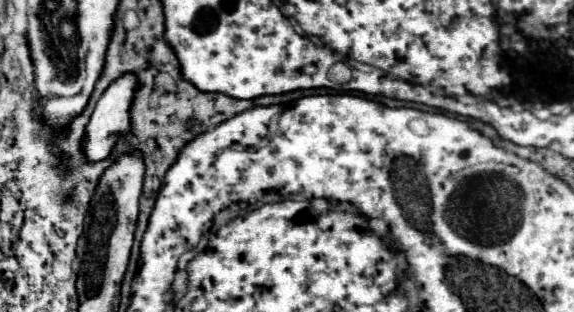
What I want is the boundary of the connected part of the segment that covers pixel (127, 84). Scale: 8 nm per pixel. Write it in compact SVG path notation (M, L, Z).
M123 75L115 83L111 83L107 87L107 91L101 95L89 123L85 125L85 139L81 143L81 151L85 153L89 163L105 159L111 153L111 149L113 149L115 141L119 139L119 135L125 135L129 131L129 121L131 121L129 109L131 109L133 93L135 93L137 87L139 87L139 83L137 83L135 75Z

